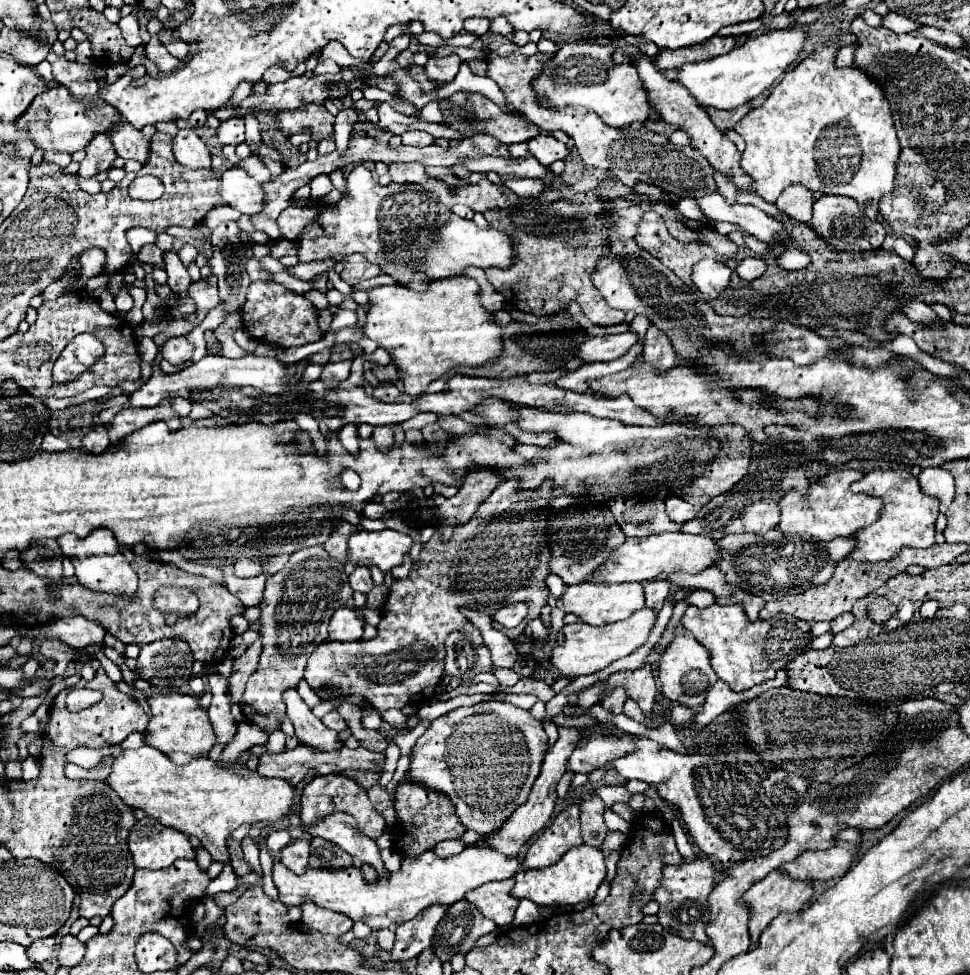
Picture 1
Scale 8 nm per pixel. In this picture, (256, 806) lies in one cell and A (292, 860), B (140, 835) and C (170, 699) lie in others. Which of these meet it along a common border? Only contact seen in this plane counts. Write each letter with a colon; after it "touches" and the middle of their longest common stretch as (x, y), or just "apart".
A: apart
B: touches (167, 826)
C: touches (171, 759)

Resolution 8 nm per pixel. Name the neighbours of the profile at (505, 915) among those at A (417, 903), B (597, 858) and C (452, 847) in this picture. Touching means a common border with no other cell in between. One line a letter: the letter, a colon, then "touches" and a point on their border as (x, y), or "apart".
A: touches (487, 882)
B: touches (511, 889)
C: apart

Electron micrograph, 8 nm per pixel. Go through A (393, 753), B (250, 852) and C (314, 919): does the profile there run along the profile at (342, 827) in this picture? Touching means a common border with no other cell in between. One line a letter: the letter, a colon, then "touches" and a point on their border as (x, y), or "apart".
A: apart
B: apart
C: apart

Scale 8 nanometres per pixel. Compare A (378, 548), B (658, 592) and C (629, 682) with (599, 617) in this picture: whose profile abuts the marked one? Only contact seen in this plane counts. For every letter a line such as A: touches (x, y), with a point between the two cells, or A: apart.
A: apart
B: touches (644, 594)
C: apart

